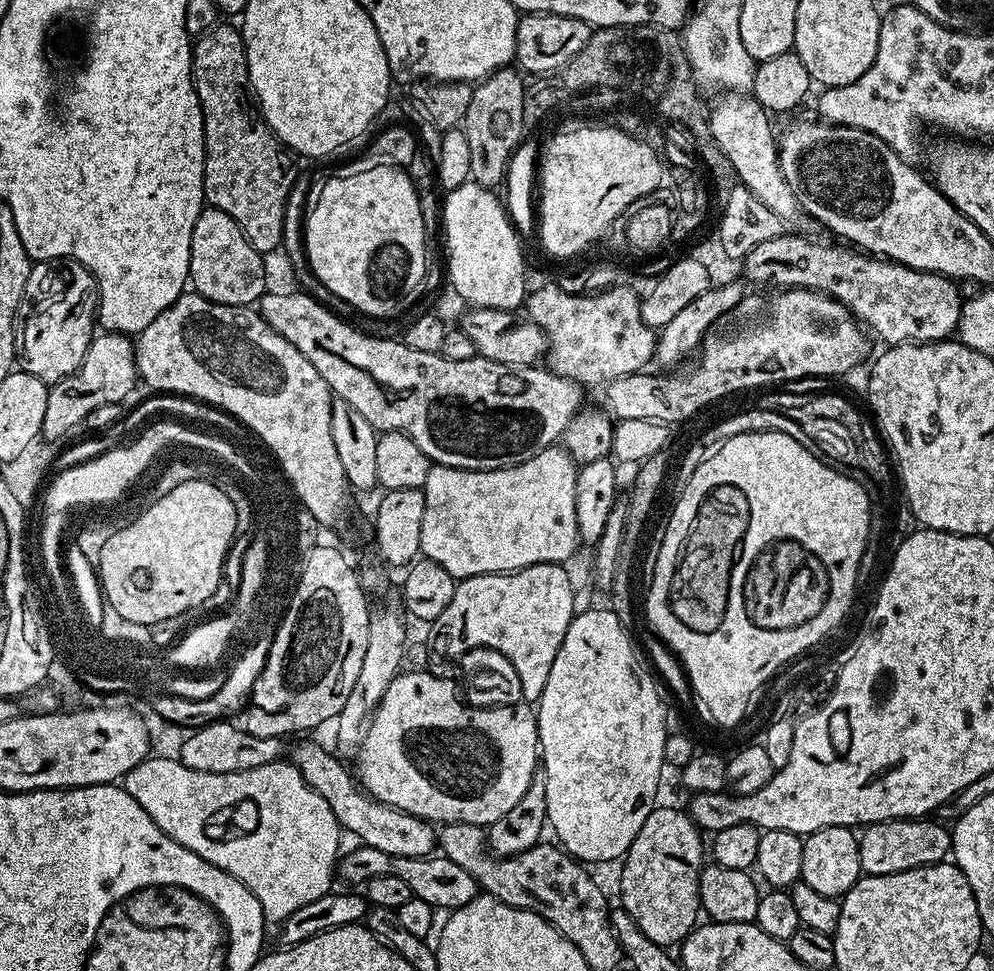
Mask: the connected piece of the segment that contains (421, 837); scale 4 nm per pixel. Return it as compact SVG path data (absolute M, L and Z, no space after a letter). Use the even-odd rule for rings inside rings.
M312 740L291 745L290 763L302 774L302 778L334 810L334 818L345 833L353 832L365 848L377 848L382 854L394 854L398 858L422 858L433 855L438 848L438 832L429 821L406 814L402 810L382 804L357 787L358 780L351 771L344 769L345 761L335 751L323 748Z

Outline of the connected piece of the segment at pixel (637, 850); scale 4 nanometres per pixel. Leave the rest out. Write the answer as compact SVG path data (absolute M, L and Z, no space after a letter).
M657 806L622 858L620 900L624 904L621 905L650 942L679 945L701 919L700 870L706 863L706 844L700 841L700 836L701 829L687 811Z

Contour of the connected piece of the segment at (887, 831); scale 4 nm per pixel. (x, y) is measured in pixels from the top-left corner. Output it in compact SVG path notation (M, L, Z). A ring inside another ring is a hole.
M909 818L883 820L877 824L867 825L866 830L861 831L858 836L861 873L866 876L898 874L902 870L947 861L952 851L951 831L943 823L933 820L932 818Z

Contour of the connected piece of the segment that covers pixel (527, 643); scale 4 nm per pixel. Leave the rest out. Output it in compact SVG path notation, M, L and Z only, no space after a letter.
M535 564L529 568L519 568L517 572L487 572L484 576L466 576L457 583L454 590L454 598L450 598L450 606L446 606L446 610L442 610L442 614L438 614L436 620L431 621L428 632L428 648L440 660L459 661L462 654L466 654L475 648L489 648L490 650L498 650L498 654L502 654L510 662L510 666L514 666L514 670L520 679L522 686L522 697L525 701L539 701L542 690L546 686L546 678L550 678L550 666L554 666L554 658L558 654L558 650L562 646L562 642L566 638L566 630L570 626L572 617L577 611L576 596L572 593L572 580L568 577L567 567L564 564Z

